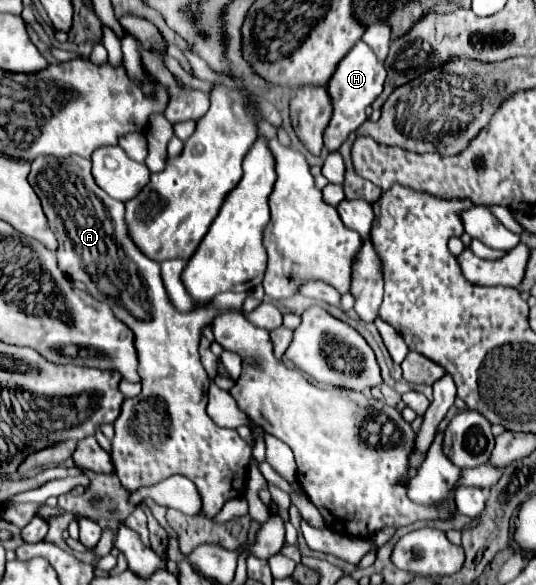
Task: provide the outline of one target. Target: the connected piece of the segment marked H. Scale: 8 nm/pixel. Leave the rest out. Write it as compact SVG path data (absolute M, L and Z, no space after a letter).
M358 42L338 64L332 80L328 82L328 92L332 96L334 104L334 116L324 132L324 146L328 152L336 152L342 142L348 138L350 132L354 132L364 120L366 120L366 106L370 106L380 94L382 94L382 84L386 80L386 68L384 62L380 62L374 54L374 50L366 42Z

